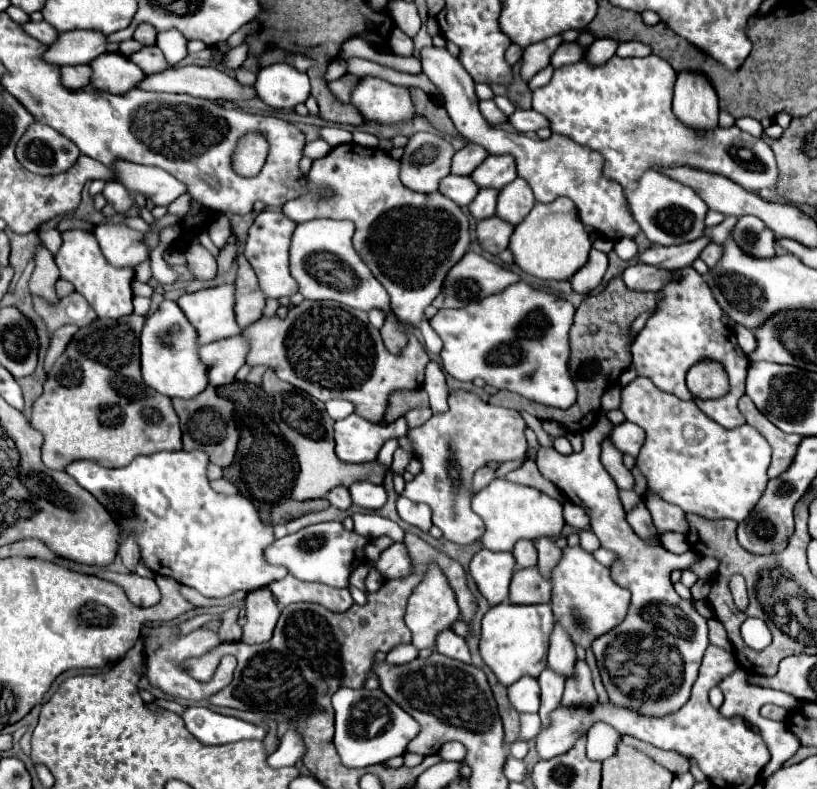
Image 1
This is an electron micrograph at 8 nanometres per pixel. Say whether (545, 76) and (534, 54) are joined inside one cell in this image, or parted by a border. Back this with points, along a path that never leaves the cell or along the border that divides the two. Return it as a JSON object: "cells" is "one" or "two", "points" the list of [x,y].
{"cells":"two","points":[[528,82],[539,71],[541,71],[541,69],[544,69],[545,67],[547,67],[547,65],[551,64]]}

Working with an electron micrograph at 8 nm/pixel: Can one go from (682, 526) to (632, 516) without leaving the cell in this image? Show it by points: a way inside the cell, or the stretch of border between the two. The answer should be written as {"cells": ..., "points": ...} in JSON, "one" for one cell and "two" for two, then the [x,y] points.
{"cells":"two","points":[[643,501],[645,502],[647,509],[649,509],[649,511],[651,512],[652,518],[654,519],[655,527],[658,528],[659,537]]}

